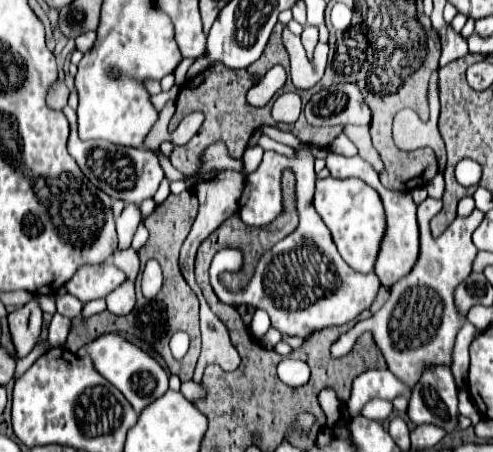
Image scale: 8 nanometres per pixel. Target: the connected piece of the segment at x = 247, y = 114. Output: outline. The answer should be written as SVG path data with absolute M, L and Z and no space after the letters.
M277 22L263 56L259 58L259 62L253 62L247 70L227 70L225 66L211 66L211 70L205 70L199 78L193 78L181 86L179 96L177 96L177 110L169 122L168 130L173 132L179 126L179 122L183 120L183 116L191 114L191 112L203 112L205 124L185 146L177 146L173 150L171 160L199 160L201 154L213 142L219 142L219 140L227 144L231 158L241 158L251 134L263 124L275 124L271 118L271 102L263 108L255 108L245 100L245 94L249 90L249 82L253 76L257 76L257 78L265 76L265 72L269 68L273 68L275 64L281 64L281 66L285 66L285 70L289 70L289 56L281 42L281 28L283 28L283 24Z

